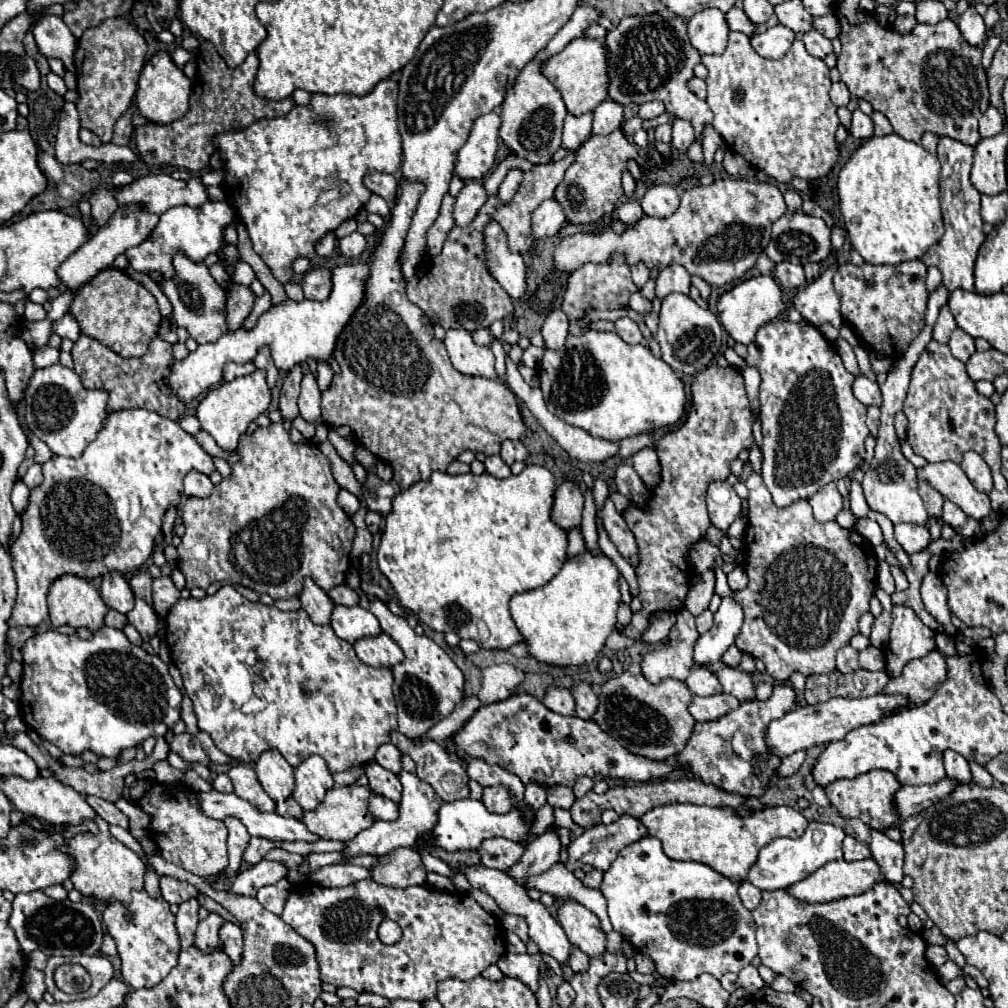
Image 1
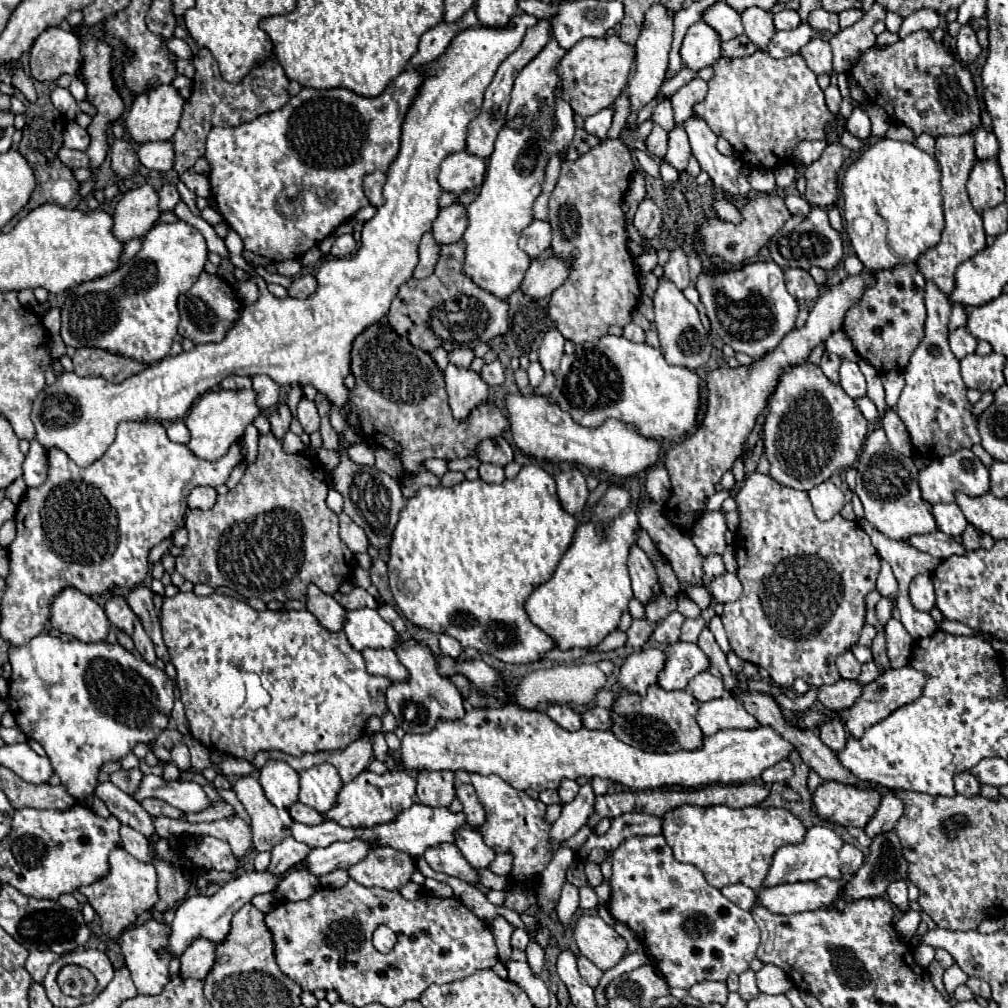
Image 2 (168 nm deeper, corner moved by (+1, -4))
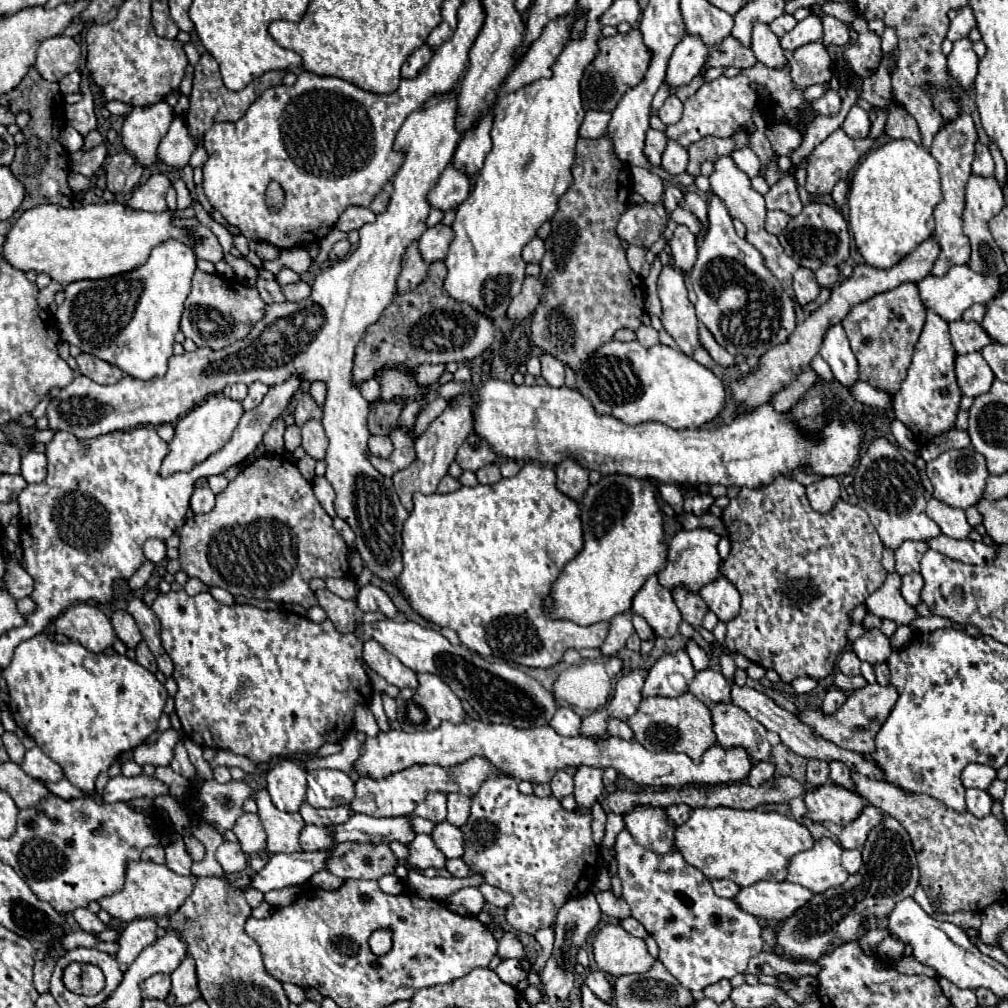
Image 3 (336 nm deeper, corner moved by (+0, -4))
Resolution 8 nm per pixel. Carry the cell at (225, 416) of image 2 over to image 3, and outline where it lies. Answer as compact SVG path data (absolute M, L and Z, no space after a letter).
M215 394L215 396L205 398L205 402L201 402L199 406L195 406L189 414L185 414L177 422L175 436L169 442L169 452L167 452L167 458L163 458L163 464L161 464L159 474L171 476L175 472L189 472L193 466L201 464L211 454L219 452L223 448L223 444L231 438L231 434L233 434L235 426L239 424L241 416L243 416L241 402L231 400L231 398L225 398L221 394Z

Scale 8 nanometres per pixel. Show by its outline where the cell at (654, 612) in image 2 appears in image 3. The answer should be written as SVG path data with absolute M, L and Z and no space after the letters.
M677 588L673 592L673 598L675 598L675 604L677 604L683 620L687 624L691 624L695 630L699 630L701 622L703 622L703 614L707 614L707 604L703 602L703 598L699 594L691 594L683 588Z

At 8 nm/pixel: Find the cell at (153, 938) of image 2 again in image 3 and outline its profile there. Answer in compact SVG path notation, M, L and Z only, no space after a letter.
M155 974L147 978L141 984L141 994L143 998L153 998L153 1000L165 1000L171 992L171 978L169 974Z

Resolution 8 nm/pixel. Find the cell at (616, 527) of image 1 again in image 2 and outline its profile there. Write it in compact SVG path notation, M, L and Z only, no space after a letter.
M636 544L630 548L628 570L630 570L630 578L632 578L634 596L642 604L648 604L648 602L656 600L656 596L662 594L656 570L654 570L648 554L640 546L636 546Z

